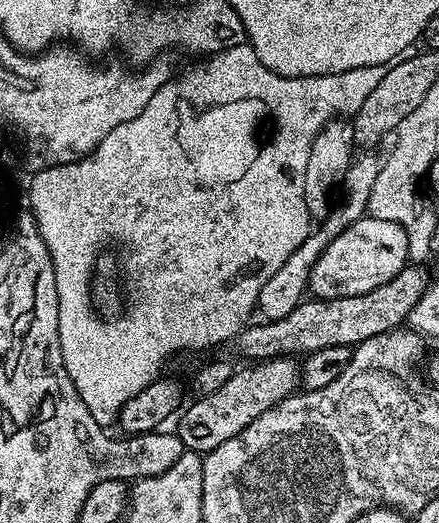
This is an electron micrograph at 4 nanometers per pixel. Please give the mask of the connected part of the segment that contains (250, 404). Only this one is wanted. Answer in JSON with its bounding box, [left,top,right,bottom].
[176,356,300,455]

